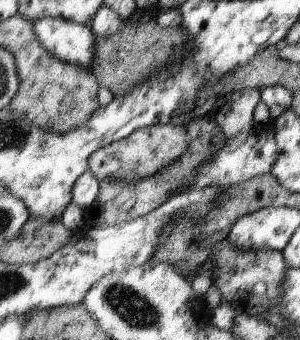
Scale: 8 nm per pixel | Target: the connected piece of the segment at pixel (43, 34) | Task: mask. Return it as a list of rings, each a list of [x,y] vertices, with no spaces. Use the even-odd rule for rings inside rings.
[[[62,17],[31,20],[39,43],[64,62],[89,68],[94,64],[96,36],[87,24]]]

